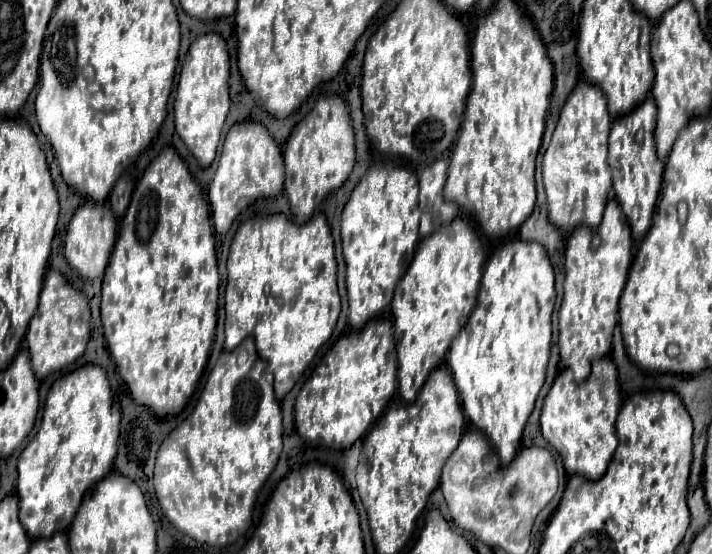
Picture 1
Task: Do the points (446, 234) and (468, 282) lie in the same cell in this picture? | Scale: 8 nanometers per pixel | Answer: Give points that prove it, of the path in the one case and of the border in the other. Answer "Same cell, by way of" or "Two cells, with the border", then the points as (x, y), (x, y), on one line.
Same cell, by way of (450, 282)

